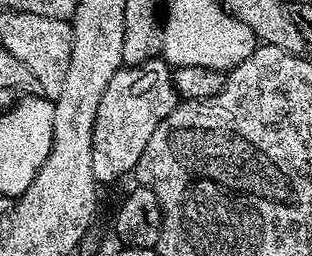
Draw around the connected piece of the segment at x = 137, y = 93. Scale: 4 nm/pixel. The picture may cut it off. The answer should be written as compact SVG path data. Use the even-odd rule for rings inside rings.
M149 59L141 65L122 67L106 83L92 128L92 173L97 182L116 181L123 173L135 170L142 151L146 151L146 143L150 143L150 135L177 107L178 94L172 75L167 61Z

